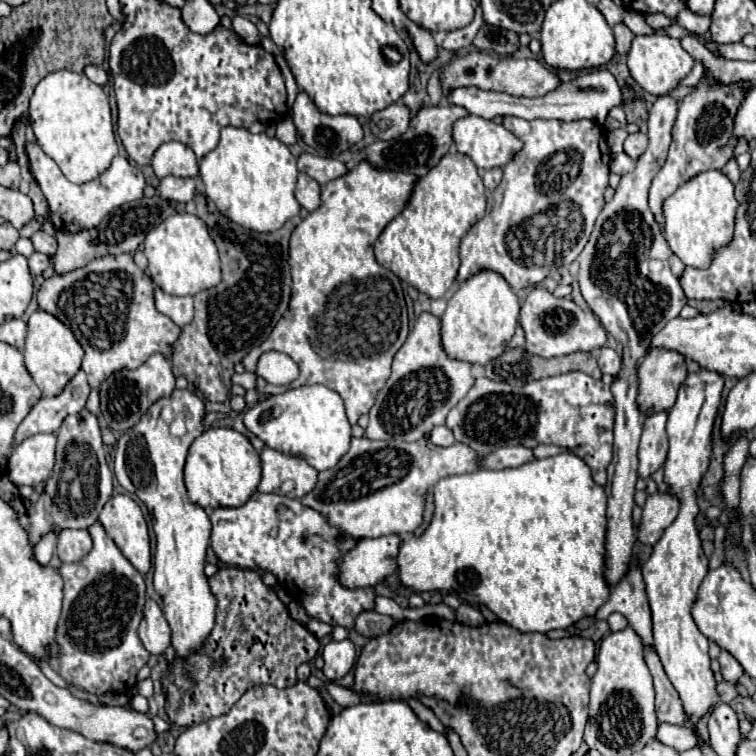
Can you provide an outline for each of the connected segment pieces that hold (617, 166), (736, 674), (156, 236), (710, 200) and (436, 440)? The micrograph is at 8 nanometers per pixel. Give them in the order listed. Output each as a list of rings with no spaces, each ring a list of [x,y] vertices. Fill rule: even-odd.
[[[618,153],[618,155],[612,155],[612,163],[610,163],[610,171],[618,173],[618,175],[624,175],[628,171],[632,171],[632,167],[636,165],[636,161],[632,157],[628,157],[626,153]]]
[[[720,651],[720,657],[718,657],[718,663],[720,663],[720,671],[722,671],[722,677],[726,683],[732,683],[736,685],[738,679],[744,675],[742,671],[742,665],[728,653],[728,651]]]
[[[174,213],[168,219],[164,219],[156,229],[152,229],[144,239],[144,255],[148,257],[150,277],[162,291],[170,295],[196,295],[220,283],[220,259],[218,259],[216,243],[208,233],[206,223],[192,213]]]
[[[702,171],[690,181],[682,183],[662,205],[666,219],[664,233],[672,253],[684,265],[698,269],[708,267],[714,249],[726,245],[732,239],[736,209],[738,201],[734,197],[734,185],[722,171]]]
[[[434,427],[434,431],[430,433],[430,441],[438,447],[450,447],[456,443],[456,439],[448,427]]]

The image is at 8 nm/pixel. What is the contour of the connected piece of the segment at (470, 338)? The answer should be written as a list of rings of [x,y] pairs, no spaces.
[[[482,269],[460,283],[460,287],[448,299],[446,313],[442,315],[442,343],[444,351],[452,359],[464,359],[478,365],[488,365],[492,359],[500,357],[518,325],[520,299],[506,279],[492,271]]]

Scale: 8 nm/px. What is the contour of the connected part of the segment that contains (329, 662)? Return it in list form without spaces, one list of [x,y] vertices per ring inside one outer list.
[[[348,639],[330,641],[324,647],[322,655],[324,655],[324,669],[322,671],[330,681],[342,679],[354,667],[354,661],[356,661],[356,649],[354,649],[352,641],[348,641]]]

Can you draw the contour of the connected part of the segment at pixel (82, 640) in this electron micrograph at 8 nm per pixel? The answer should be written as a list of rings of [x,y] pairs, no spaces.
[[[94,523],[88,531],[94,541],[92,551],[80,563],[60,565],[58,569],[64,579],[64,605],[56,629],[62,657],[50,659],[50,667],[62,679],[92,695],[128,693],[136,685],[138,669],[150,657],[136,633],[142,619],[146,583],[100,523]]]

